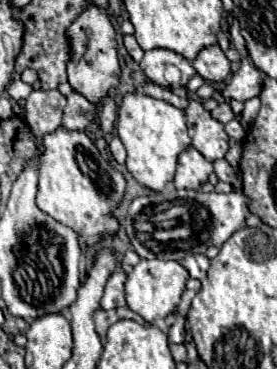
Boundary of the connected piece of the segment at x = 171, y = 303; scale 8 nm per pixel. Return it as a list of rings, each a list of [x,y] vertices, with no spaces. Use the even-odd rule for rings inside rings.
[[[143,259],[139,261],[133,271],[127,277],[125,293],[127,293],[127,307],[139,313],[147,323],[155,323],[159,319],[165,319],[169,313],[173,313],[181,301],[181,295],[185,291],[185,283],[189,279],[187,269],[177,261],[161,261],[161,259]]]

